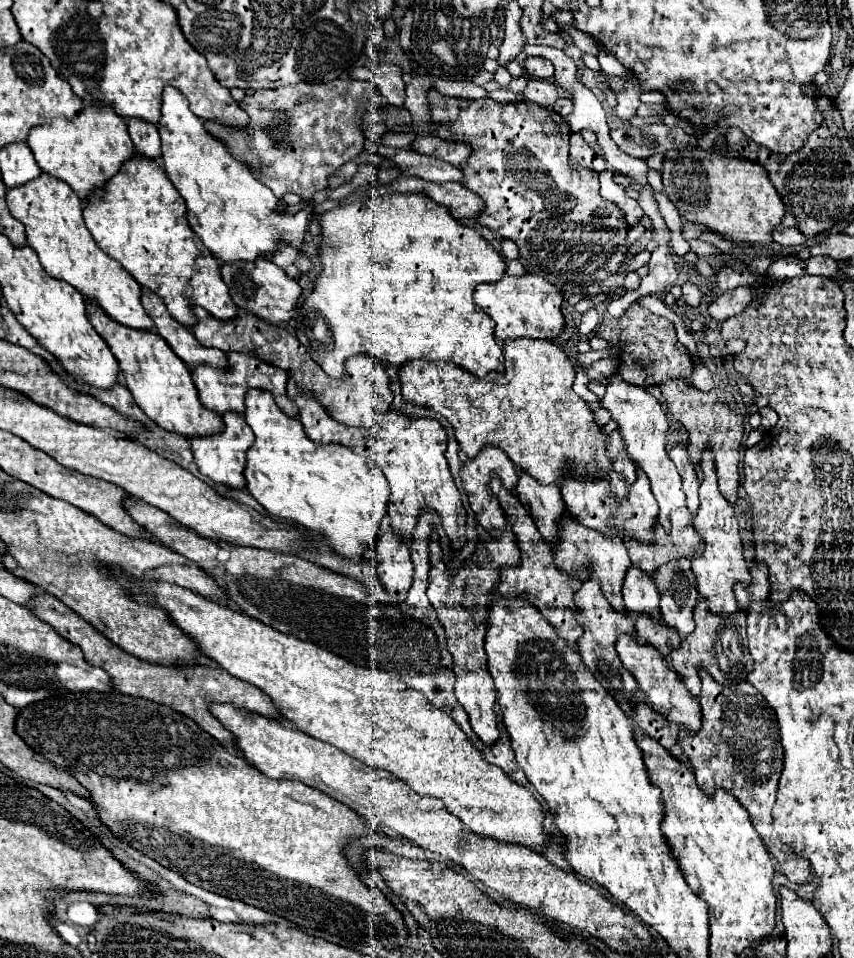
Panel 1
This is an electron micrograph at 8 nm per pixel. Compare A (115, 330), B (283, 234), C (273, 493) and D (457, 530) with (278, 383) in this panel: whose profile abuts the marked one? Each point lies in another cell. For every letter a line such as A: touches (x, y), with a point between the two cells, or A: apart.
A: touches (199, 395)
B: apart
C: touches (273, 400)
D: touches (292, 397)

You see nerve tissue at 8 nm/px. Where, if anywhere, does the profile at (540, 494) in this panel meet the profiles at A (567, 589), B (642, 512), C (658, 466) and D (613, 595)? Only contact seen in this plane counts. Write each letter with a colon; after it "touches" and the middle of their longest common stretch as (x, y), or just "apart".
A: touches (532, 517)
B: touches (562, 497)
C: apart
D: touches (558, 525)

